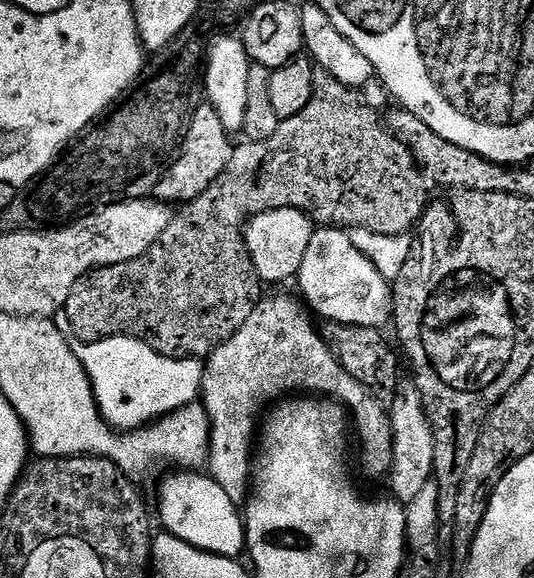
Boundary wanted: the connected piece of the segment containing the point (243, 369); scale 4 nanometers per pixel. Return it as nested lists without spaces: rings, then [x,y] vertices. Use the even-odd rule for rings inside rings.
[[[265,296],[250,315],[250,319],[242,323],[242,327],[231,339],[223,341],[210,354],[205,364],[200,397],[209,417],[206,469],[212,480],[218,483],[218,487],[222,487],[222,491],[226,491],[226,495],[230,495],[237,507],[243,506],[249,500],[250,486],[254,481],[254,446],[258,441],[258,426],[262,421],[260,412],[289,395],[319,395],[339,401],[350,414],[351,420],[352,417],[356,420],[356,433],[360,436],[360,449],[364,452],[365,471],[372,477],[380,477],[383,473],[385,476],[392,468],[392,422],[385,402],[383,405],[369,386],[358,383],[358,379],[354,379],[354,375],[350,375],[346,367],[342,367],[342,363],[325,341],[323,332],[319,328],[316,330],[311,319],[313,320],[303,300]]]

